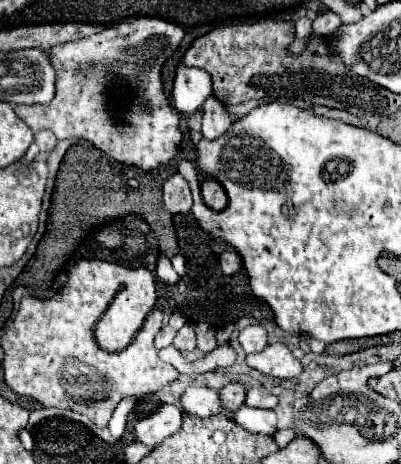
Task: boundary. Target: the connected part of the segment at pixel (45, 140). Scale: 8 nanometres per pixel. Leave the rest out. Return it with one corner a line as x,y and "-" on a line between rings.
39,131
39,133
35,133
35,143
37,143
39,151
45,153
45,151
51,151
55,147
57,137
51,131

